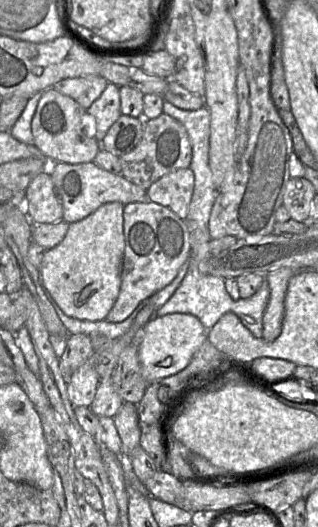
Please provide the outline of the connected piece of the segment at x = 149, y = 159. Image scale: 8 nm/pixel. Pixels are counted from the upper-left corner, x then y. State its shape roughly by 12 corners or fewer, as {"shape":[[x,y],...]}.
{"shape":[[164,112],[144,119],[121,175],[146,191],[190,167],[185,127]]}

